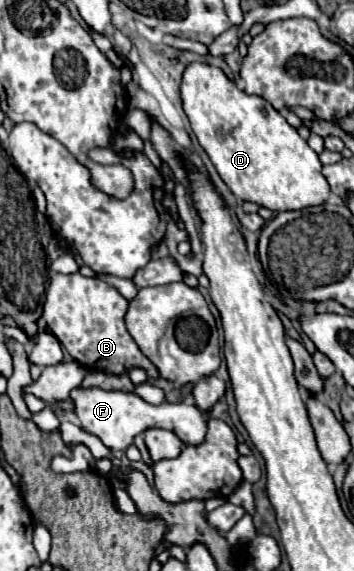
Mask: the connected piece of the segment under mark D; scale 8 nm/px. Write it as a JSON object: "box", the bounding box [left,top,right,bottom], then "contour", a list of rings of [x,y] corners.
{"box":[181,63,331,211],"contour":[[[191,63],[183,73],[181,99],[199,145],[205,149],[217,173],[235,197],[243,201],[253,201],[259,207],[267,207],[271,211],[303,209],[311,205],[321,205],[329,199],[331,189],[321,173],[321,161],[317,153],[307,145],[305,139],[299,137],[297,129],[291,127],[271,103],[267,103],[259,95],[239,91],[237,85],[219,67],[213,67],[209,63]]]}

